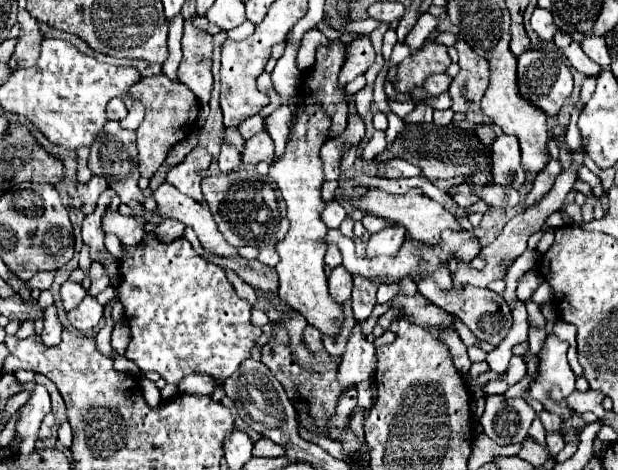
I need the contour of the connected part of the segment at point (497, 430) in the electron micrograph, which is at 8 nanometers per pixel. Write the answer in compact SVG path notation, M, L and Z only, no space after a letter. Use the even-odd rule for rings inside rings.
M488 395L486 411L480 417L484 433L496 445L522 443L528 437L530 423L534 421L536 411L522 399L508 399L504 395Z

